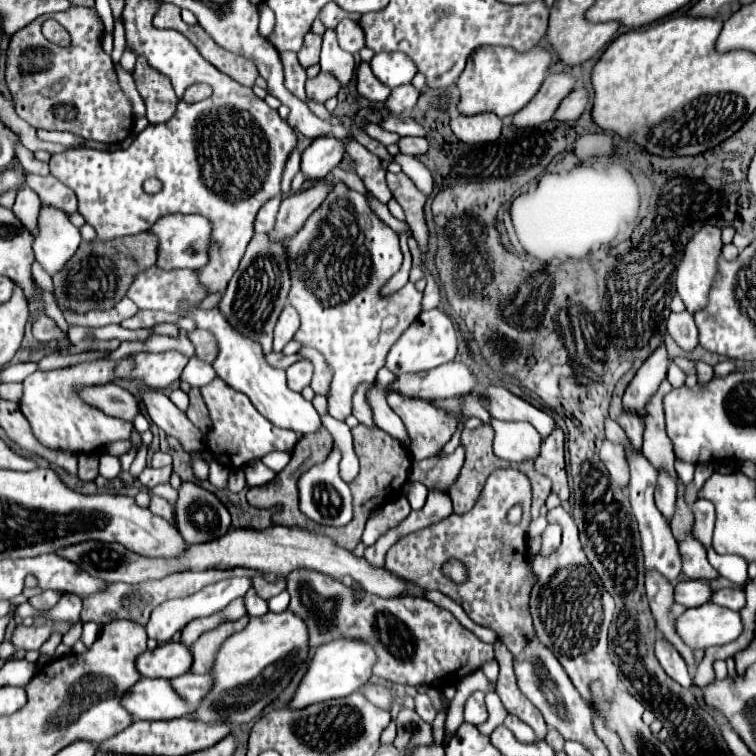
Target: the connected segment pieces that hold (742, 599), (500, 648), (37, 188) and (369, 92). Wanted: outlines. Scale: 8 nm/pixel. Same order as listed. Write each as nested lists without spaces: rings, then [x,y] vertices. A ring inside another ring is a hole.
[[[722,588],[722,592],[712,594],[712,602],[730,610],[740,610],[746,604],[746,596],[742,588]]]
[[[496,638],[496,642],[494,642],[494,654],[496,654],[496,660],[500,664],[496,692],[498,692],[504,708],[510,714],[518,716],[522,722],[526,722],[534,730],[534,734],[538,738],[546,738],[548,726],[546,726],[540,710],[528,698],[524,698],[524,694],[520,692],[520,688],[516,684],[514,668],[512,668],[512,660],[514,658],[512,658],[510,650],[500,642],[500,638]]]
[[[28,174],[28,186],[40,196],[42,204],[50,204],[56,206],[68,214],[78,210],[78,202],[76,202],[76,194],[64,186],[60,180],[56,180],[54,176],[36,176],[36,174]]]
[[[360,62],[358,64],[358,72],[356,72],[356,88],[358,94],[370,102],[384,102],[390,96],[390,88],[380,84],[376,80],[376,76],[370,70],[368,62]]]

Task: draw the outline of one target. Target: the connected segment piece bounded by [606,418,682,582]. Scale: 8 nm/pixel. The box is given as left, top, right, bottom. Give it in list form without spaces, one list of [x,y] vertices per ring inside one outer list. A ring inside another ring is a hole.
[[[606,420],[606,436],[610,442],[624,446],[626,450],[626,458],[630,464],[630,486],[628,486],[628,496],[630,496],[630,504],[634,510],[634,516],[638,520],[640,526],[640,540],[642,540],[642,552],[644,552],[644,566],[650,570],[658,570],[662,572],[670,582],[674,582],[678,578],[678,574],[682,572],[680,566],[680,550],[678,550],[678,542],[674,540],[672,532],[670,532],[670,524],[664,522],[664,516],[658,512],[656,504],[654,504],[654,488],[656,488],[656,478],[658,478],[658,470],[646,460],[646,456],[638,450],[632,450],[632,446],[628,446],[628,436],[624,436],[624,430],[618,426],[618,422],[614,420]]]

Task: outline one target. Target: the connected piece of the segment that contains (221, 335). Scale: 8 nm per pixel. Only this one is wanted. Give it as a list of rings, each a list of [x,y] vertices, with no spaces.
[[[214,308],[214,310],[192,310],[192,312],[186,312],[186,316],[194,318],[198,328],[206,328],[206,330],[210,330],[210,332],[216,336],[218,346],[220,346],[218,358],[216,358],[214,364],[212,364],[214,370],[216,370],[216,374],[218,374],[226,384],[230,384],[232,388],[244,392],[262,416],[266,416],[266,418],[268,418],[274,426],[278,426],[278,428],[294,430],[298,436],[314,434],[314,430],[320,430],[322,422],[320,422],[320,416],[318,416],[316,408],[312,406],[312,402],[304,400],[302,394],[292,392],[292,390],[286,386],[286,372],[284,372],[284,370],[278,370],[278,368],[272,368],[272,366],[266,362],[266,358],[264,358],[262,348],[260,348],[258,342],[254,342],[254,340],[248,338],[248,336],[238,334],[238,332],[224,320],[224,316],[220,314],[218,308]]]

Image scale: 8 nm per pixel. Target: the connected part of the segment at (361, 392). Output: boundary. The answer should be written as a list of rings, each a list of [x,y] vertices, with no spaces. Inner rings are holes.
[[[374,382],[372,384],[360,384],[358,388],[356,388],[356,394],[352,396],[352,414],[358,418],[358,422],[360,424],[364,424],[364,426],[372,426],[372,428],[376,428],[376,424],[374,424],[374,418],[372,418],[372,408],[370,408],[370,404],[368,404],[368,400],[366,400],[366,394],[368,394],[368,390],[374,386]]]

